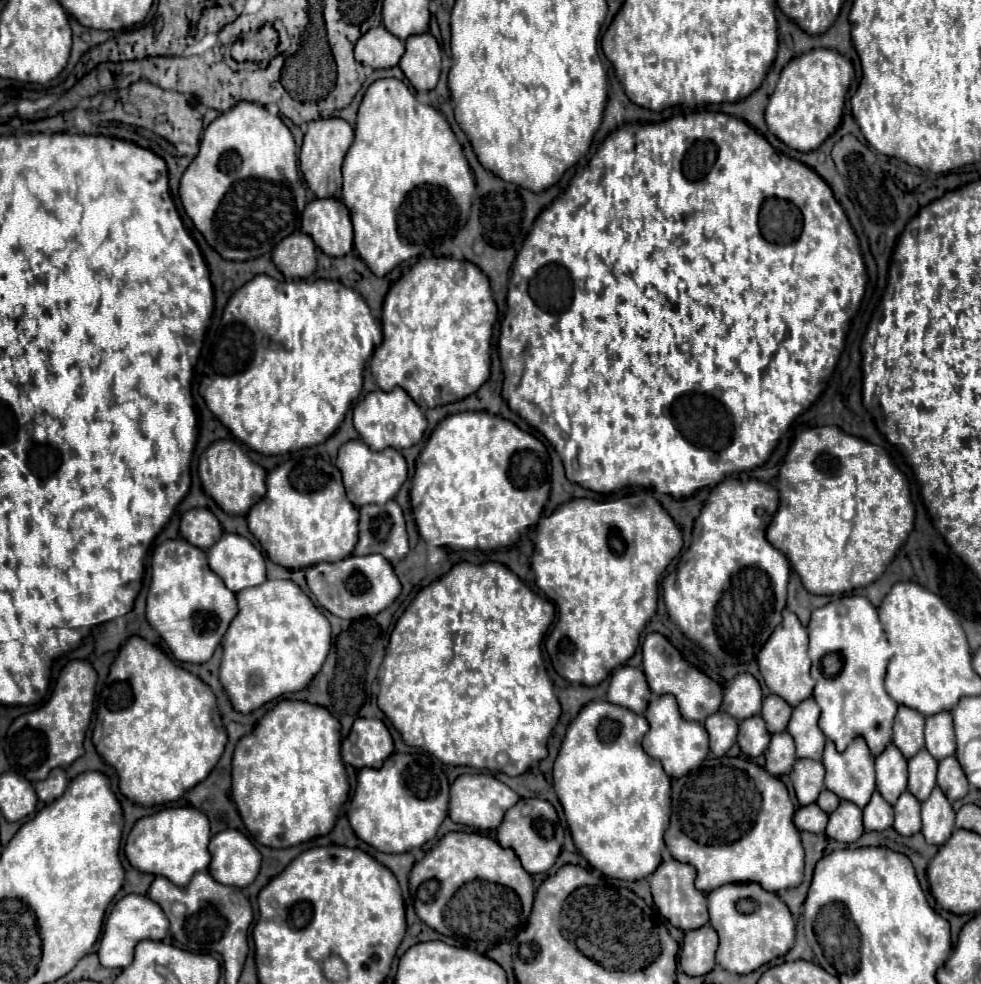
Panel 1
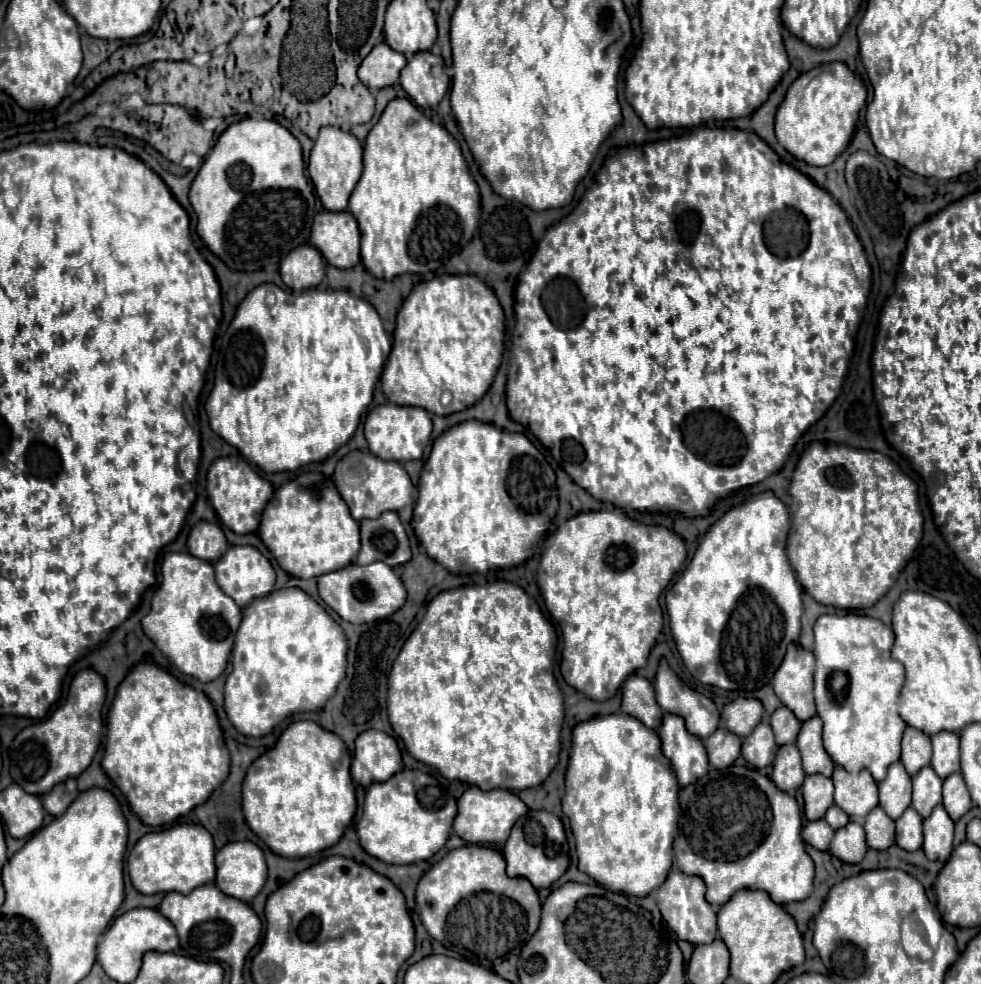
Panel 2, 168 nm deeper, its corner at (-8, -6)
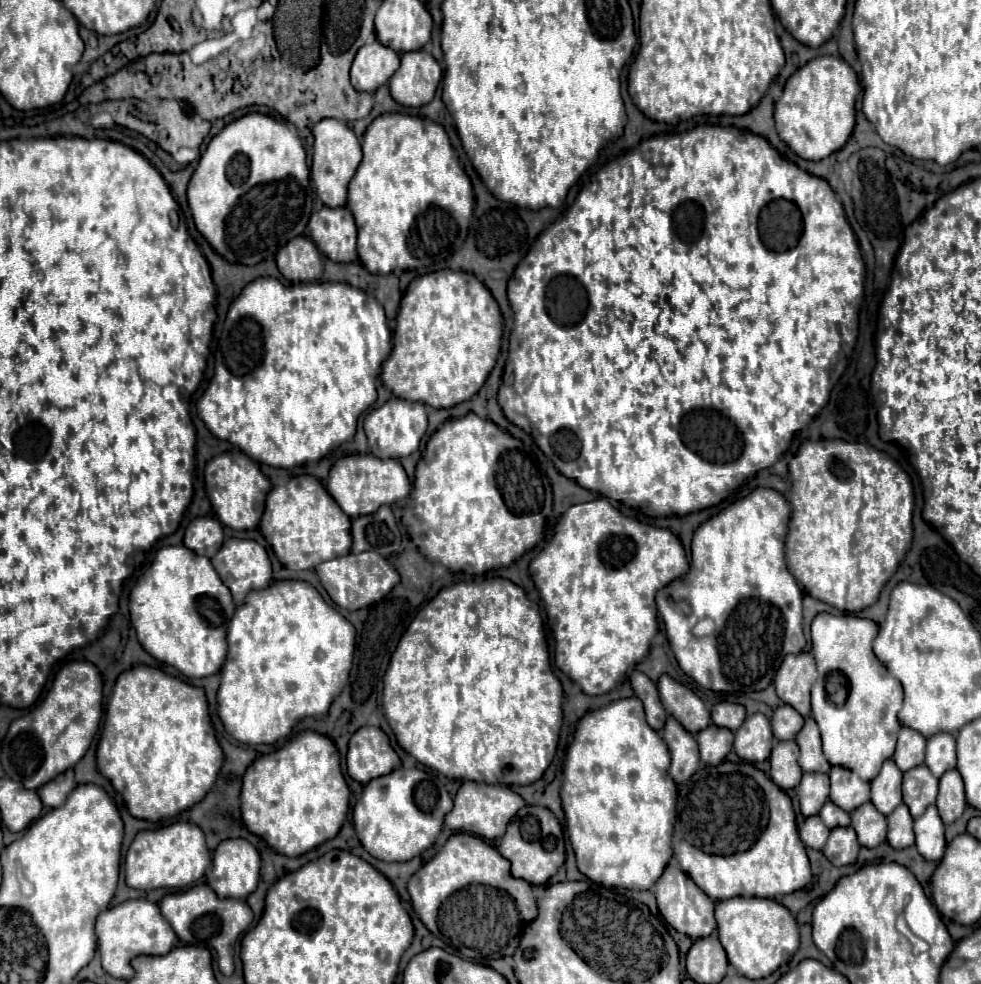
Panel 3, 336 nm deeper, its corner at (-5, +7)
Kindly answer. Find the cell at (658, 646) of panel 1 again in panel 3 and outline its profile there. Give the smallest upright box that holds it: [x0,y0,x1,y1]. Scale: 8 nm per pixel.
[659,675,711,735]

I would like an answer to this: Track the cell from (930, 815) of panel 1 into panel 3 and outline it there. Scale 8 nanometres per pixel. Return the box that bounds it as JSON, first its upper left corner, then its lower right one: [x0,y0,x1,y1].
[915,805,945,861]

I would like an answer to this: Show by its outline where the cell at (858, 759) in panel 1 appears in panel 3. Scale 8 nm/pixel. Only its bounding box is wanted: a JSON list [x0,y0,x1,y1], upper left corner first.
[829,767,869,813]

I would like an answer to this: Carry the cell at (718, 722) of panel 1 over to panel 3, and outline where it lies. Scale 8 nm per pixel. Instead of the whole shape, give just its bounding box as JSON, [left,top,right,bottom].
[695,725,733,765]

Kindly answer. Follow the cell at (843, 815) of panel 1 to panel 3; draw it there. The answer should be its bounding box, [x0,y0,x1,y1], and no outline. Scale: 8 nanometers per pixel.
[823,827,859,867]

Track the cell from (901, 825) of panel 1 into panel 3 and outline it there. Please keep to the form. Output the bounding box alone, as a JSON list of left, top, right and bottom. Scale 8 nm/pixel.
[887,805,915,849]

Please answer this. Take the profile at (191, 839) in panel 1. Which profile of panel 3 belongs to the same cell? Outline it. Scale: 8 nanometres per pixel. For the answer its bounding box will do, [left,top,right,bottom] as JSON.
[125,821,211,889]

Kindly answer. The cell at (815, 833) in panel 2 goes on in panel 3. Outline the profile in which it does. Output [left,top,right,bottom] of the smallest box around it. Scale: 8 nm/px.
[799,815,829,849]

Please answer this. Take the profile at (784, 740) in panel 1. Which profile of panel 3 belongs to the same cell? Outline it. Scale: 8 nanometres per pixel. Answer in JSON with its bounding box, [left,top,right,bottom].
[771,741,803,791]

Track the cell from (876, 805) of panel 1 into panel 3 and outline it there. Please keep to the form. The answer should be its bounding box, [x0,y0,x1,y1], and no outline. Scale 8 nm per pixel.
[851,803,887,849]

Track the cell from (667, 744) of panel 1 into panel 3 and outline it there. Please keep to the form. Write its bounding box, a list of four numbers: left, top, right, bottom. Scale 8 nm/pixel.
[661,717,701,783]

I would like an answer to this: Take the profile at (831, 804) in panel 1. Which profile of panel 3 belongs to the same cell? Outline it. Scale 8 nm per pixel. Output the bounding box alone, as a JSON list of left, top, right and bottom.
[819,801,851,829]

